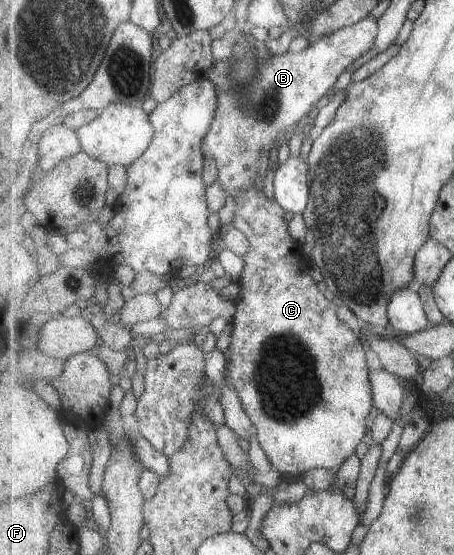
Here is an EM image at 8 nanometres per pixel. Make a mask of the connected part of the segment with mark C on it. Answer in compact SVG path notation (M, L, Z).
M251 186L237 196L239 209L234 221L234 226L241 229L248 237L251 243L250 251L245 257L246 267L242 274L242 295L236 300L239 305L237 321L234 324L232 333L232 342L229 351L232 359L230 361L230 377L235 383L236 389L240 392L244 407L251 415L255 423L256 433L264 449L268 452L276 470L280 470L285 478L299 479L304 477L309 471L316 468L328 468L339 472L342 466L352 458L360 443L364 441L368 433L368 423L370 423L370 413L374 411L374 389L372 389L372 378L370 374L370 365L368 365L368 355L362 343L362 335L354 333L350 327L338 315L339 303L331 299L329 292L324 292L318 285L319 281L314 279L311 274L313 262L308 261L306 247L304 242L298 241L291 232L291 223L286 221L286 209L276 200L270 199L266 193L258 192L256 187Z

